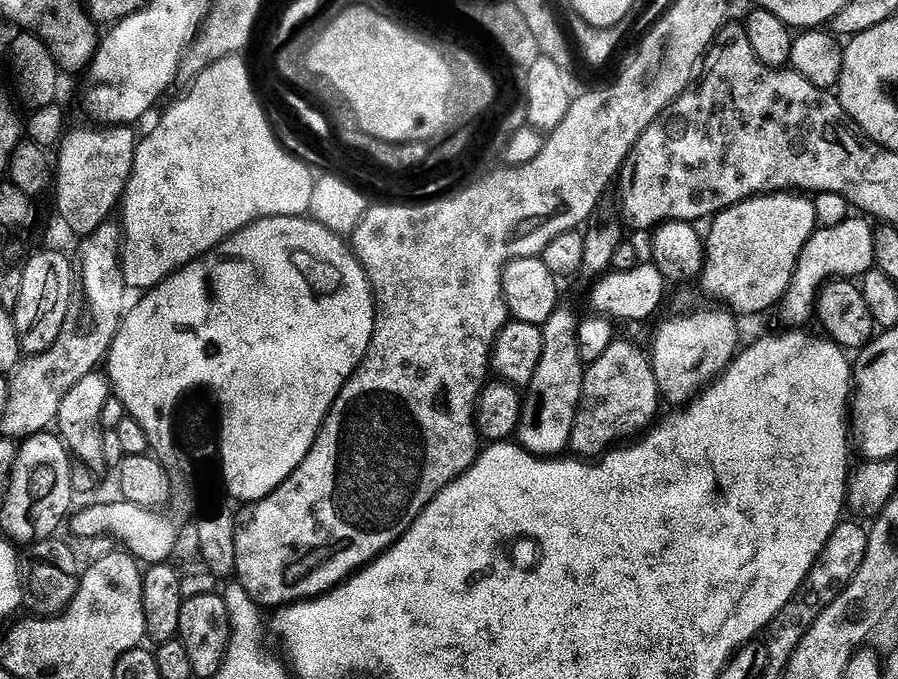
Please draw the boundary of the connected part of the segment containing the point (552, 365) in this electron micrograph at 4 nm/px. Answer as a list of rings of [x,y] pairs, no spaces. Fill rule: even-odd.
[[[576,328],[543,329],[541,358],[536,363],[533,377],[523,389],[520,401],[520,417],[514,436],[520,447],[536,456],[556,458],[565,451],[571,442],[571,427],[578,413],[582,398],[583,380],[586,364],[579,356],[579,340]]]

